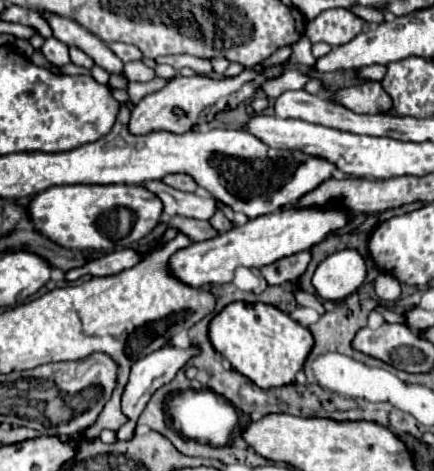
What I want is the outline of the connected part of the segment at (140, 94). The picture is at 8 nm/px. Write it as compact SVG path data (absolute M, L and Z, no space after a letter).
M155 77L155 79L151 79L151 81L147 81L147 83L129 83L129 87L127 87L127 93L129 93L129 99L131 99L131 103L133 105L137 105L145 95L149 95L149 93L155 93L155 91L159 91L159 89L163 89L167 85L167 81L165 79L159 79L159 77Z

